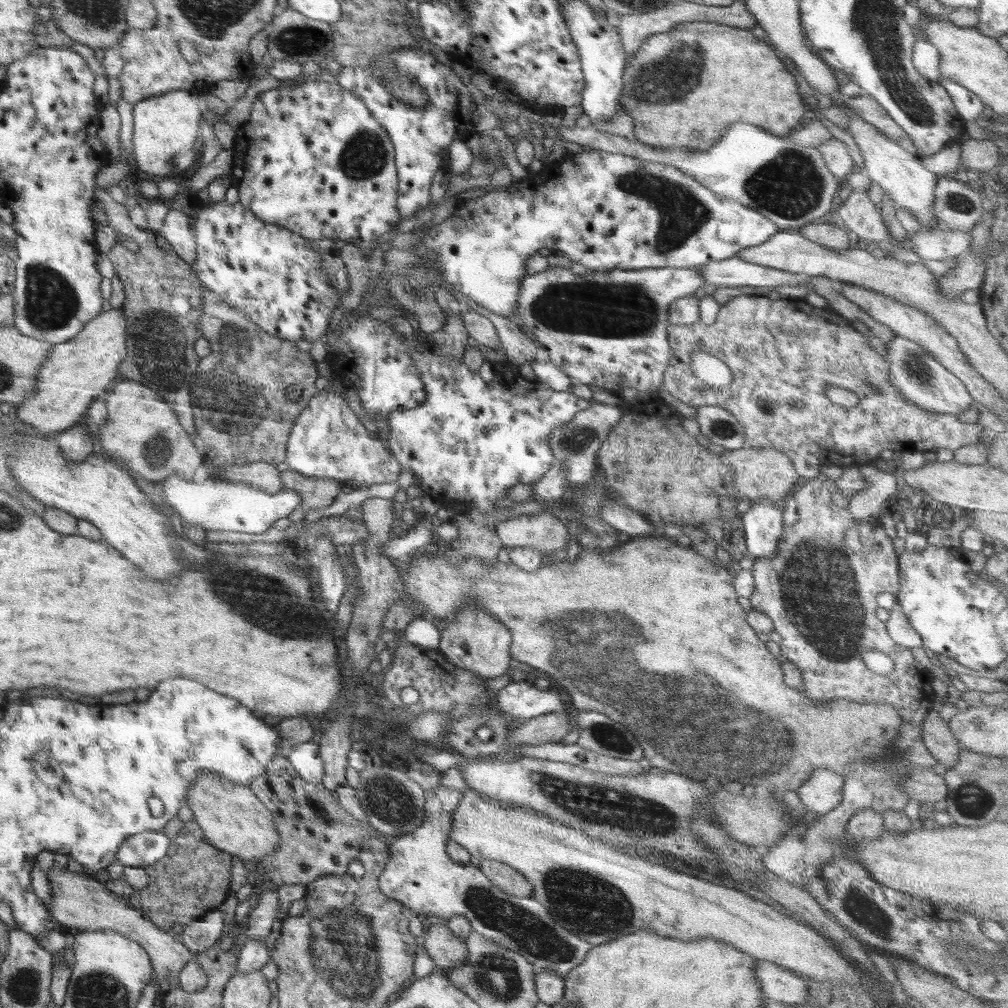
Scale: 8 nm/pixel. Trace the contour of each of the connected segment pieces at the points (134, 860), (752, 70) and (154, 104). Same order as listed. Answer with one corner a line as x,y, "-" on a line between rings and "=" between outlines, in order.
144,831
128,837
119,851
119,864
124,867
146,867
152,863
162,863
171,840
163,831
=
701,21
700,23
678,24
669,32
648,36
644,42
641,42
640,48
637,48
635,55
627,61
626,68
623,70
622,80
623,87
619,98
620,112
629,114
633,118
634,138
638,142
652,148
679,148
680,150
706,152
719,141
718,138
727,131
728,126
732,122
738,122
738,120
762,126
764,130
768,130
768,132
780,135
781,137
793,136
793,131
804,121
805,109
802,103
803,98
798,93
798,88
796,88
797,83
794,75
786,70
776,50
765,39
753,36
751,30
748,29
733,28
722,24
=
183,90
165,92
137,102
133,106
133,153
140,171
153,178
156,176
170,179
172,176
184,177
186,170
190,169
196,160
194,141
200,134
198,120
202,112
198,96

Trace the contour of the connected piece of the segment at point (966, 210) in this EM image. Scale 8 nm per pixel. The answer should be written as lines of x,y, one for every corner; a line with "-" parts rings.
959,174
939,177
931,208
938,228
963,231
972,230
984,212
980,195

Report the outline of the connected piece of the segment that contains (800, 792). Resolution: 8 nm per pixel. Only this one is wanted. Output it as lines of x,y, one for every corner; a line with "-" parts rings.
817,768
795,792
808,811
820,816
838,806
842,800
843,784
842,775
827,768

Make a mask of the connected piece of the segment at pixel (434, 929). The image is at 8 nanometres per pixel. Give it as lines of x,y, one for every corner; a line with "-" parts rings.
434,920
424,937
423,946
439,968
444,970
465,963
467,946
451,933
444,921

